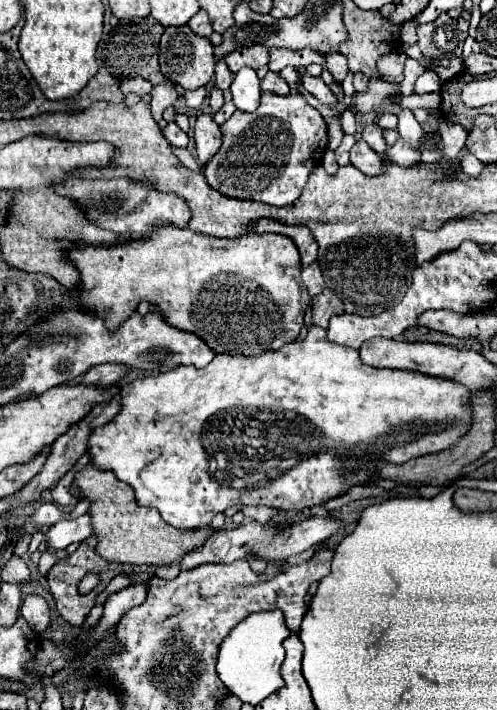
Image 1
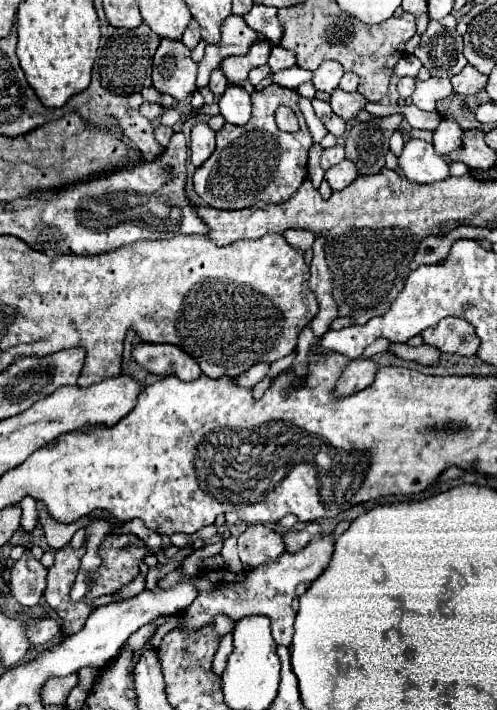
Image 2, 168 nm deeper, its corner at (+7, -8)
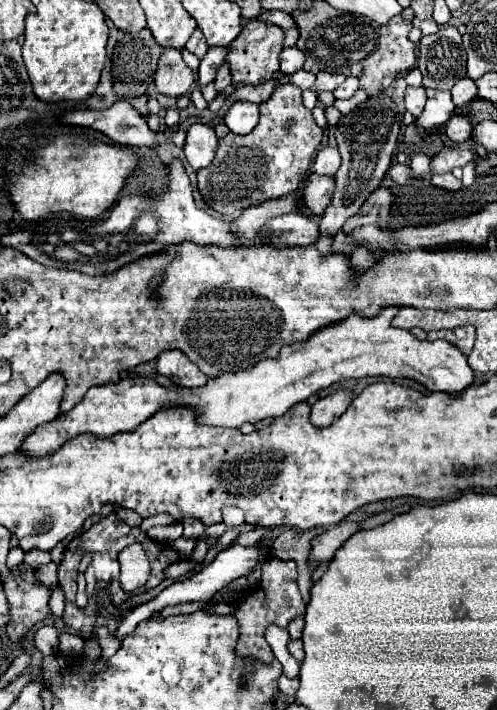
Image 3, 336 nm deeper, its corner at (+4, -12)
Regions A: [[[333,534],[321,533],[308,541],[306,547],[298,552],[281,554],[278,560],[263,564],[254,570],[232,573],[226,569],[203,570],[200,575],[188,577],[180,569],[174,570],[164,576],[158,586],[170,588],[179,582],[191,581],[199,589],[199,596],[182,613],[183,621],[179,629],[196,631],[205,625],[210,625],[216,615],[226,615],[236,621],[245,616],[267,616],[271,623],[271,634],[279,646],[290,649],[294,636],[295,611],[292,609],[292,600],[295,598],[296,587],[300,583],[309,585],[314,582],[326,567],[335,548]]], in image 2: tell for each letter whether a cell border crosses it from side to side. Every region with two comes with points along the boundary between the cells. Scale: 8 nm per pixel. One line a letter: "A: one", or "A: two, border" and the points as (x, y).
A: one

